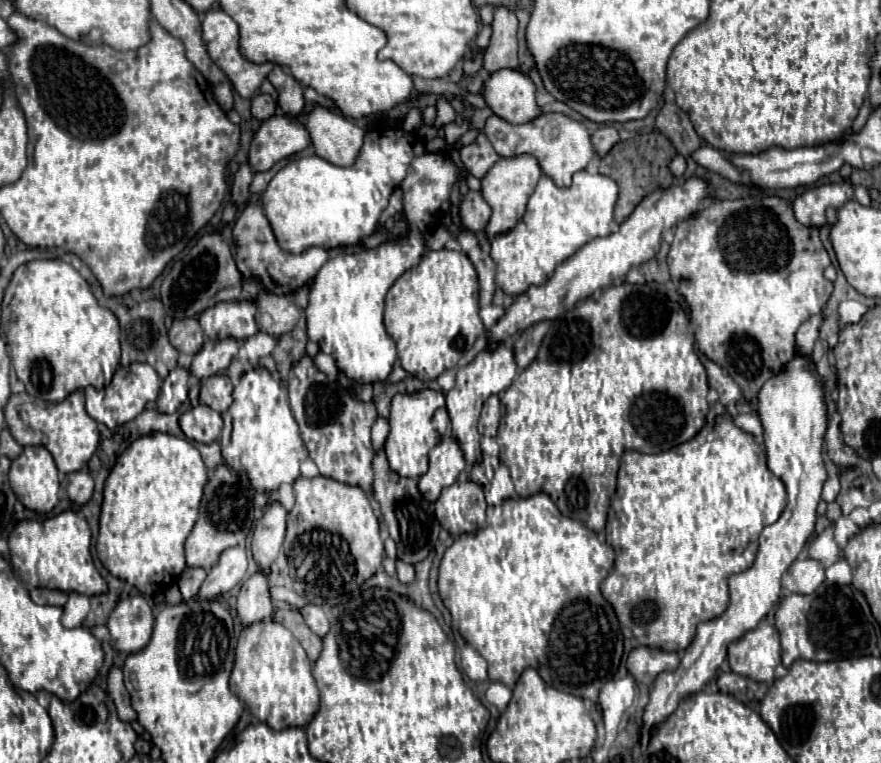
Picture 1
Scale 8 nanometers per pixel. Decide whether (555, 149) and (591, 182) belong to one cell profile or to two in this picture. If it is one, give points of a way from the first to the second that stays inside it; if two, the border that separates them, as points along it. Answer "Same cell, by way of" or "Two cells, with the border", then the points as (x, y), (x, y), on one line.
Two cells, with the border (542, 174), (551, 177), (551, 179), (553, 179), (553, 181), (559, 187), (570, 187), (572, 185), (572, 178), (579, 171), (583, 171)

